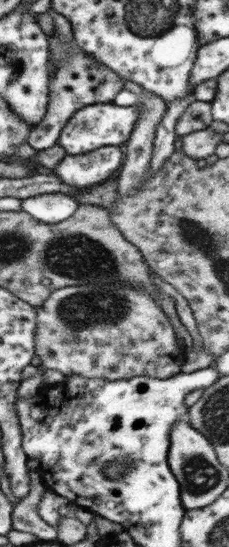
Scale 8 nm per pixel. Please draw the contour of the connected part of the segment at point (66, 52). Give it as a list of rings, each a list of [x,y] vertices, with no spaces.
[[[53,31],[49,36],[49,48],[53,50],[53,52],[50,53],[50,61],[52,61],[53,64],[53,77],[49,83],[48,109],[42,121],[34,125],[27,138],[28,144],[36,150],[47,150],[56,145],[61,136],[62,129],[76,111],[82,109],[85,105],[107,104],[108,102],[112,102],[116,94],[124,90],[123,85],[126,82],[124,79],[120,78],[120,76],[116,76],[116,73],[104,66],[102,62],[98,62],[94,56],[90,56],[84,49],[78,48],[76,43],[62,44],[56,31]]]

